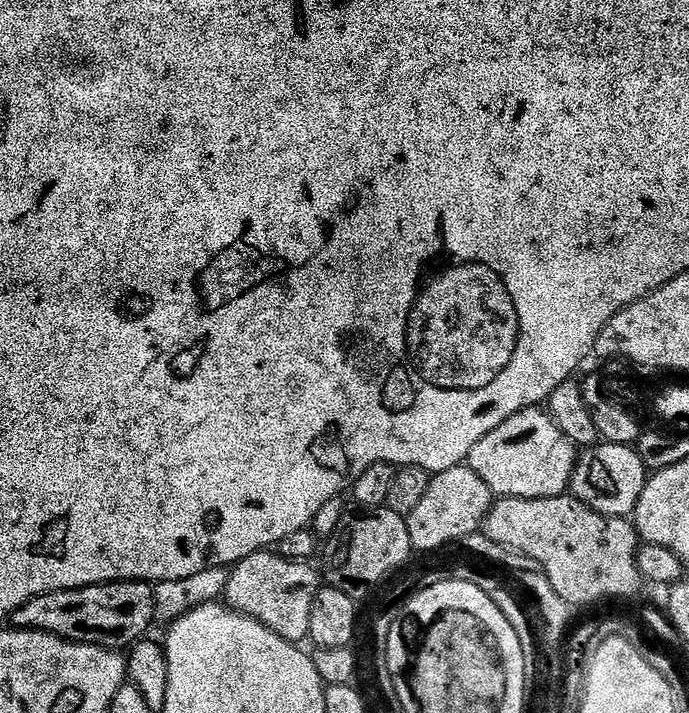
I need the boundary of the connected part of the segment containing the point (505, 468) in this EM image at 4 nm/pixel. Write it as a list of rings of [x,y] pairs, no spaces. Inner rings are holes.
[[[533,406],[524,408],[518,414],[506,418],[506,422],[502,422],[497,428],[490,430],[490,434],[483,436],[474,446],[474,450],[470,450],[466,464],[477,472],[478,477],[486,482],[486,486],[497,497],[550,498],[561,491],[556,479],[559,476],[571,477],[572,472],[576,469],[577,459],[578,447],[576,444],[562,432],[543,407]]]

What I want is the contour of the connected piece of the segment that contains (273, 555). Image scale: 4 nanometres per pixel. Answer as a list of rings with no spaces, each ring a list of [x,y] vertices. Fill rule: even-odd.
[[[274,550],[255,552],[231,565],[227,573],[223,603],[243,616],[254,618],[278,638],[299,645],[308,640],[312,630],[312,607],[322,587],[322,576],[303,560],[287,560]]]

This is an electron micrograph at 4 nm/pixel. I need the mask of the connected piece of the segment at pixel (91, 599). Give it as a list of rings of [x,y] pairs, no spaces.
[[[113,580],[110,584],[91,584],[85,588],[71,588],[61,592],[47,592],[32,596],[10,617],[11,627],[33,628],[39,632],[52,632],[75,644],[99,644],[102,648],[124,650],[145,635],[156,616],[156,594],[151,583],[143,580]]]

